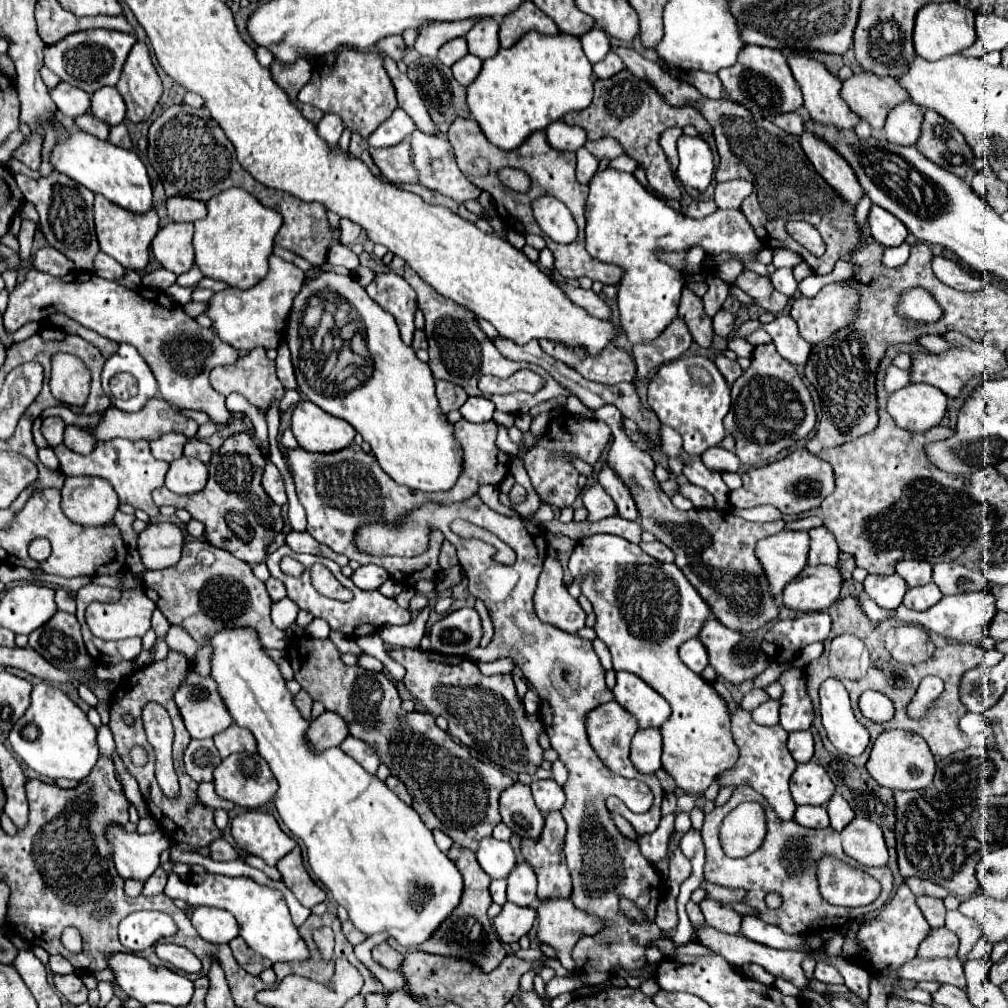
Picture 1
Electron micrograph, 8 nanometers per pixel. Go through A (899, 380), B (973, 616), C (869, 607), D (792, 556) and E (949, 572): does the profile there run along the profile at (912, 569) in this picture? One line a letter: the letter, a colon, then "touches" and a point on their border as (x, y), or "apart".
A: apart
B: apart
C: apart
D: apart
E: touches (931, 572)

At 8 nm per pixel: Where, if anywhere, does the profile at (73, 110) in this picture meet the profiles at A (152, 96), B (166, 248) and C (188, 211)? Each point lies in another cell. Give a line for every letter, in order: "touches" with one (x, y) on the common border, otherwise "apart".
A: apart
B: apart
C: apart

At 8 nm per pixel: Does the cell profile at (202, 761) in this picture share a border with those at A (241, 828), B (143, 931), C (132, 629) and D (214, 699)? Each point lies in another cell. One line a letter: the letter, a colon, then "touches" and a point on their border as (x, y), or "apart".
A: apart
B: apart
C: apart
D: touches (202, 738)

